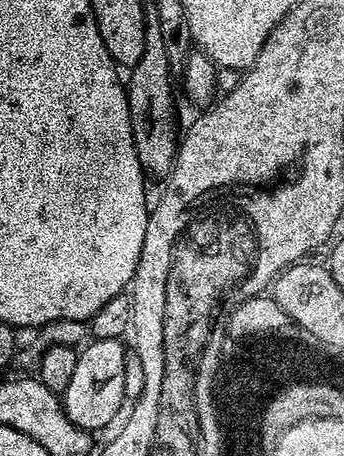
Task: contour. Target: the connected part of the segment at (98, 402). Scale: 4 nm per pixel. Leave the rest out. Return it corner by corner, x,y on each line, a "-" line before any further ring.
93,339
77,354
71,383
67,384
63,394
63,404
71,423
83,430
94,431
93,429
101,429
104,425
111,424
116,419
121,405
126,404
123,379
127,350
121,344
118,339

